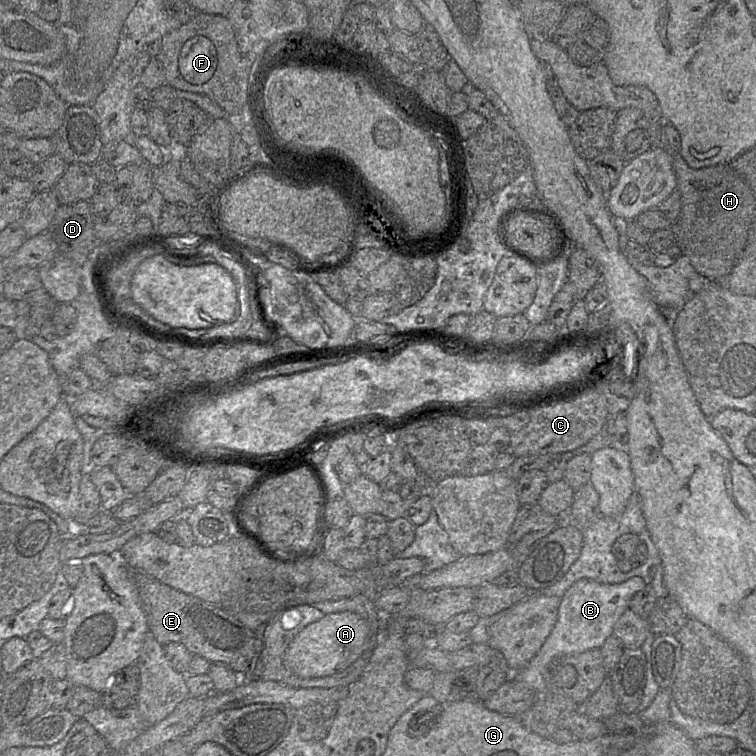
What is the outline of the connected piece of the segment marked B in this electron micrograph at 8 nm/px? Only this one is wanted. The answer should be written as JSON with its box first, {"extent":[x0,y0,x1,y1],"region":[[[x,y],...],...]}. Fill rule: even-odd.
{"extent":[511,577,646,693],"region":[[[634,577],[618,584],[603,584],[591,579],[576,581],[561,597],[557,621],[529,664],[520,671],[513,672],[511,678],[520,680],[537,693],[544,692],[544,670],[550,661],[561,655],[583,653],[590,649],[600,649],[613,634],[615,623],[628,609],[632,597],[646,588],[644,580]]]}

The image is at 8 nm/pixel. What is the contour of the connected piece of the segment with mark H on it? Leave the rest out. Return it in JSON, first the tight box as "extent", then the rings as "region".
{"extent":[672,152,755,281],"region":[[[672,152],[672,158],[673,168],[677,177],[677,191],[680,194],[682,204],[680,216],[672,226],[672,230],[674,231],[675,235],[675,243],[681,248],[682,255],[689,258],[692,266],[700,275],[710,281],[722,280],[732,271],[733,267],[737,264],[746,246],[746,242],[749,235],[749,229],[754,217],[755,199],[752,190],[745,181],[745,179],[741,175],[739,175],[735,170],[733,170],[729,164],[720,164],[700,169],[694,169],[687,165],[685,160],[678,152]]]}

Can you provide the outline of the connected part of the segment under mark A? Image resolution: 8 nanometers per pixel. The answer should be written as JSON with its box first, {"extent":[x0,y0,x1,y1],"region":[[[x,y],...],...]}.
{"extent":[283,612,373,677],"region":[[[352,612],[330,613],[297,633],[284,652],[283,662],[289,671],[299,677],[325,677],[346,669],[372,645],[373,626],[369,621]]]}

